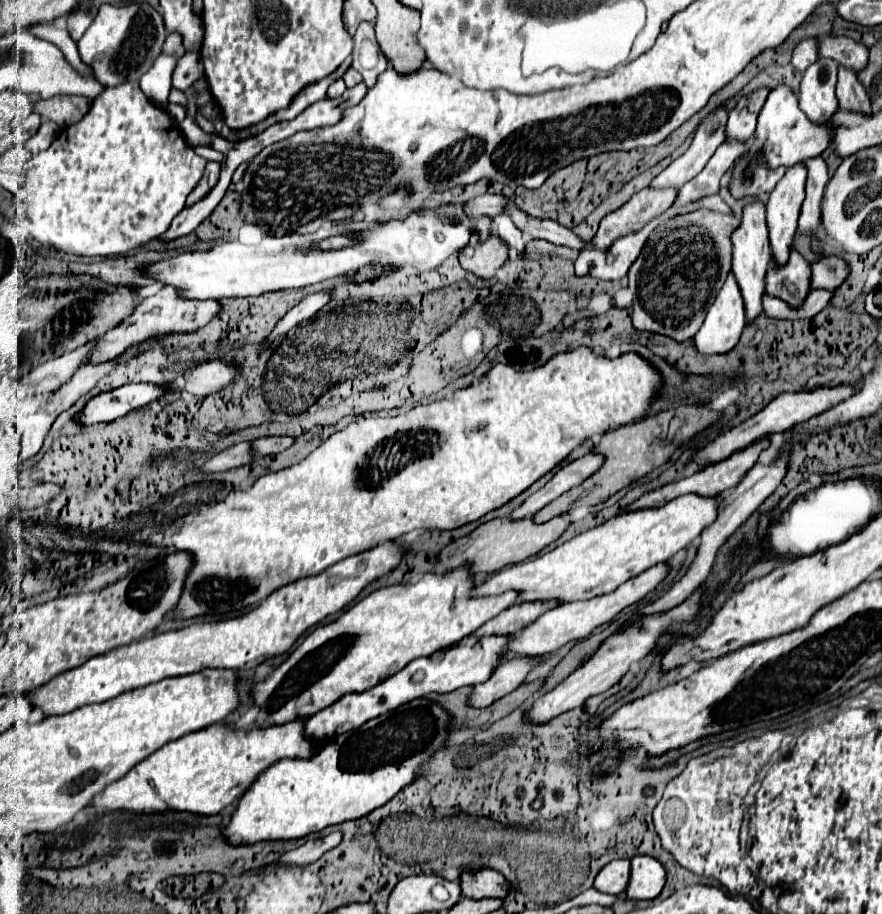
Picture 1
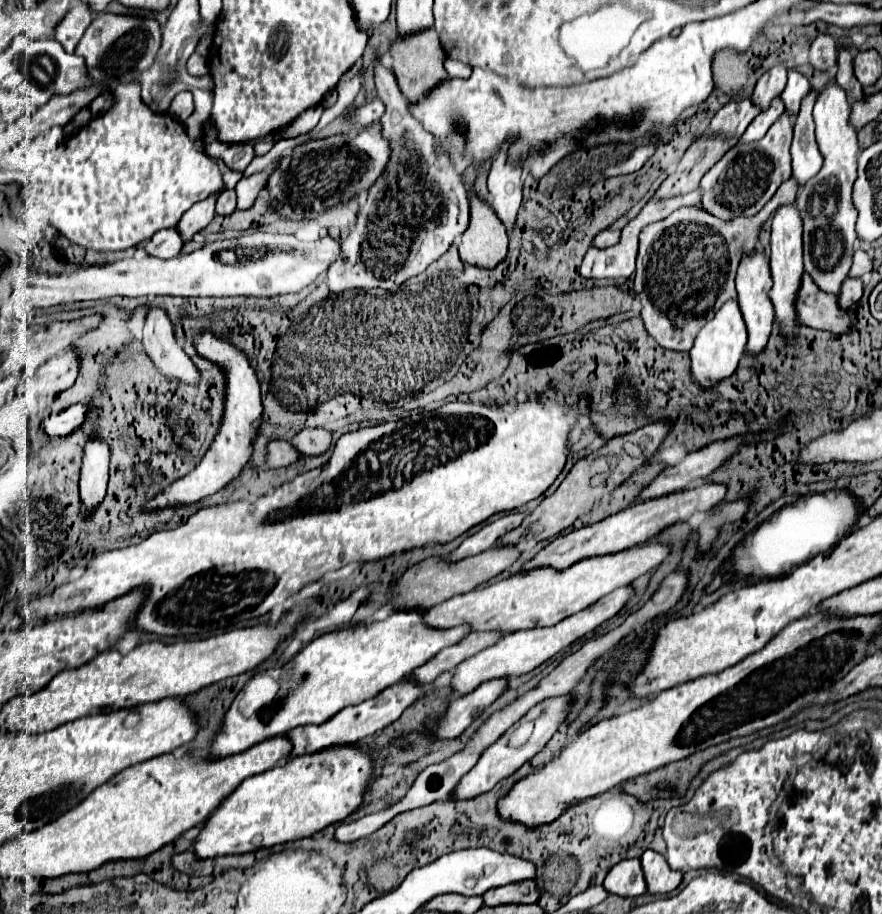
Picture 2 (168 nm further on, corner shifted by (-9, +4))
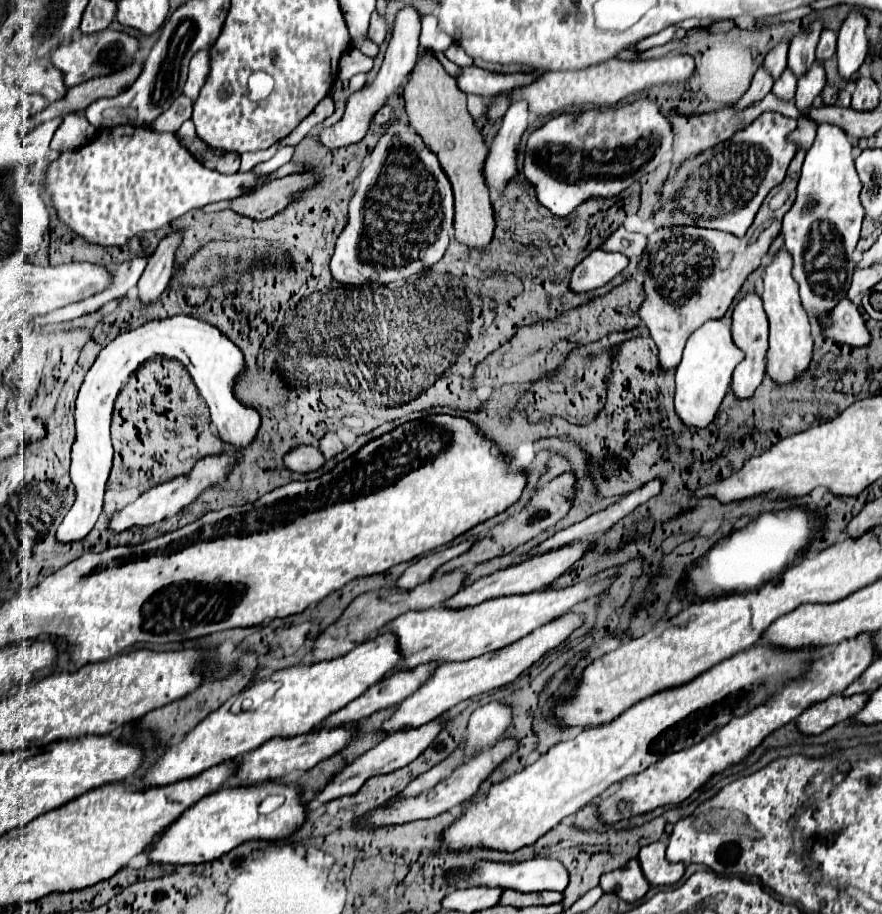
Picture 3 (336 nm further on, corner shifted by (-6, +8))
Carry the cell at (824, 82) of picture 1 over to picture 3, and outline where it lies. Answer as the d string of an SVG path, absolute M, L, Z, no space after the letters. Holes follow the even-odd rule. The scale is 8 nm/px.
M829 122L819 124L817 138L805 156L797 200L783 218L785 246L793 254L793 278L799 284L801 302L815 324L849 290L853 276L853 250L859 240L863 206L859 202L861 182L855 170L853 144L845 130ZM817 230L817 232L813 232Z

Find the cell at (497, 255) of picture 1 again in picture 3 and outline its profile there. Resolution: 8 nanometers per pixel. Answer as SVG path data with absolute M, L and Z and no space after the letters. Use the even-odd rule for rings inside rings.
M427 50L417 58L417 64L409 74L409 82L403 90L403 100L411 126L417 128L421 138L425 138L431 150L441 158L441 166L453 182L455 240L469 248L487 248L495 234L495 212L489 198L489 188L483 180L483 162L489 148L485 146L475 120L467 110L467 94L457 86L457 80L443 70L435 54ZM449 140L453 142L451 148L447 146Z

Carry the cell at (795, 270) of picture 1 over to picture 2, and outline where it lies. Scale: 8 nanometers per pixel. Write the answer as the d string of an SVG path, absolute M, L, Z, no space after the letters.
M804 274L802 278L800 294L796 300L796 312L798 312L798 320L804 326L826 330L832 334L852 332L854 326L848 312L838 306L838 300L818 290L808 274Z

